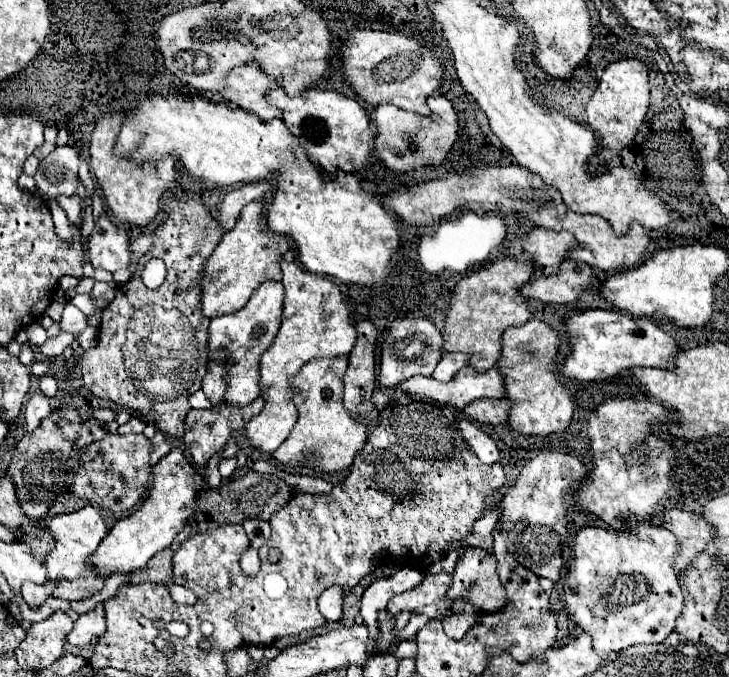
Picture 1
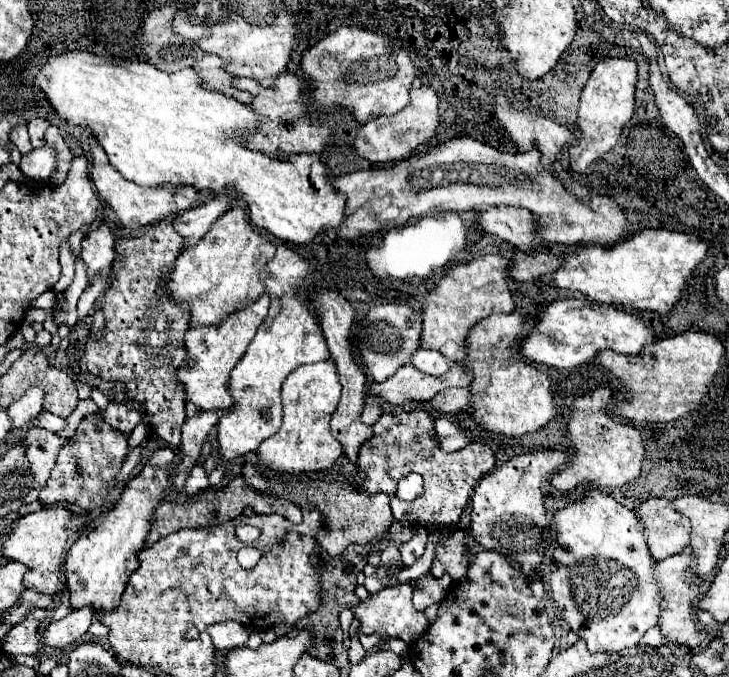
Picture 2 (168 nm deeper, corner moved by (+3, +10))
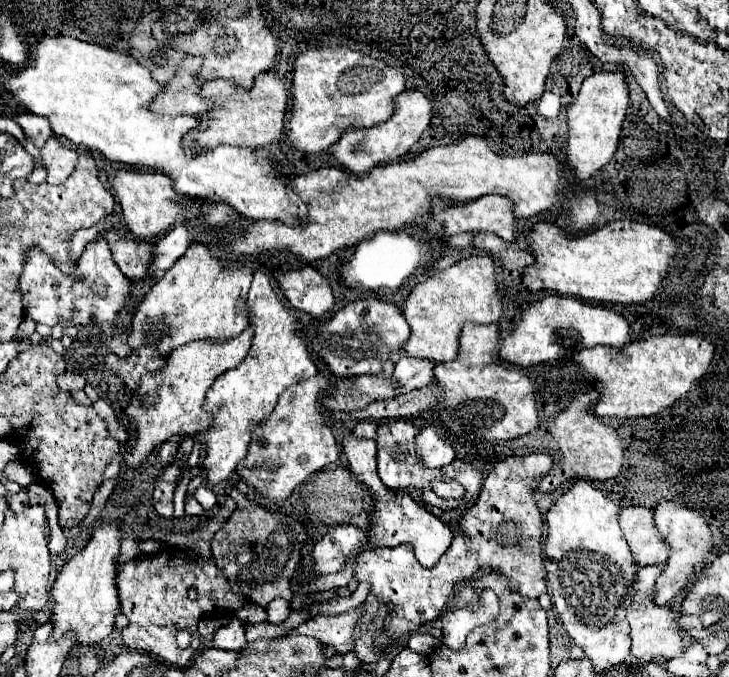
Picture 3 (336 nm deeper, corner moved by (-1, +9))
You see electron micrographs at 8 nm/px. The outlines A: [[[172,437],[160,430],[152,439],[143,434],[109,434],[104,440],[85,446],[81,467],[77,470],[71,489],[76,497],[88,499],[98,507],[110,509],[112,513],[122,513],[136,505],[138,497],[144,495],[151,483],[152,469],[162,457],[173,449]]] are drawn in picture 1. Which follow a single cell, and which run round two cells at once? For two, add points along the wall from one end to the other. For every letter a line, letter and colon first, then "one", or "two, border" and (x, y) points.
A: two, border (150, 439), (152, 447), (149, 454), (149, 462), (152, 466)

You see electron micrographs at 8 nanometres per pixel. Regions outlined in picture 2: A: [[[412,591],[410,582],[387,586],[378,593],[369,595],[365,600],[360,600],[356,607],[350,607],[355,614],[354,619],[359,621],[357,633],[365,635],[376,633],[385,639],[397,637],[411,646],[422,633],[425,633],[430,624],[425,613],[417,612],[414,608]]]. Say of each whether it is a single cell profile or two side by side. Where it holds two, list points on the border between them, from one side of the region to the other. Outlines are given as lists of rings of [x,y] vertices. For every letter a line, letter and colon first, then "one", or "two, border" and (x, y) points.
A: one

